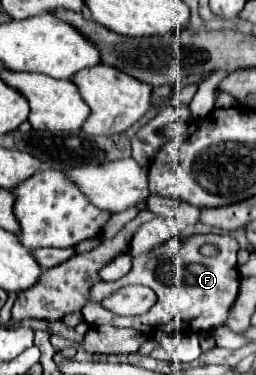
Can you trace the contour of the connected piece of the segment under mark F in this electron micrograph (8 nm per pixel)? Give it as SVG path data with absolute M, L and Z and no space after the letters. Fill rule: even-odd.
M192 235L188 239L184 239L180 243L178 253L172 257L172 249L170 245L164 245L156 251L152 251L146 257L146 265L144 265L144 255L142 257L134 257L132 259L132 271L112 283L96 283L92 287L90 293L90 303L82 309L84 321L94 327L94 325L114 325L114 327L132 327L142 331L144 335L154 333L154 327L160 325L168 325L174 319L180 319L182 323L186 323L188 327L192 327L196 333L210 333L218 327L226 327L228 321L228 311L232 309L238 293L240 293L240 281L236 279L236 269L234 269L234 237L228 235ZM204 243L212 243L218 247L218 255L216 257L204 257L200 253L200 247ZM172 277L180 277L178 281L172 281ZM126 285L146 285L152 287L158 301L154 303L154 307L142 315L134 315L134 317L122 317L122 315L114 315L108 309L104 309L100 305L102 299L110 297L114 291L126 287Z

